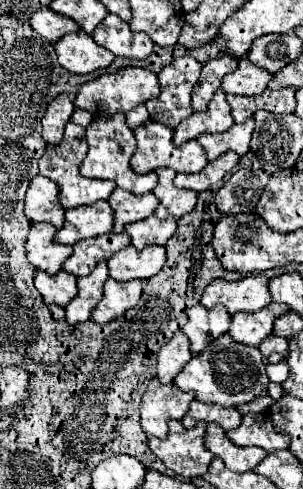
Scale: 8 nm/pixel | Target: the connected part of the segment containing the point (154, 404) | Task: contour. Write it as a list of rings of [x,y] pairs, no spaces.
[[[152,378],[140,404],[142,430],[148,436],[166,438],[168,420],[182,420],[192,400],[194,394],[182,392],[174,384],[164,386],[158,378]]]

